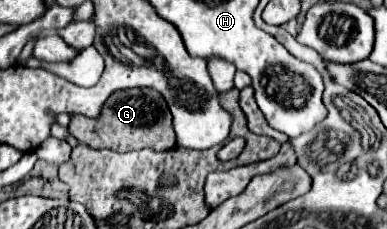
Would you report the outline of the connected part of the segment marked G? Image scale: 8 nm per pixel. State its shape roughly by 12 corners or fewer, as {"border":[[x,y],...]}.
{"border":[[154,89],[116,91],[98,119],[68,131],[92,149],[154,149],[154,127],[172,127]]}

